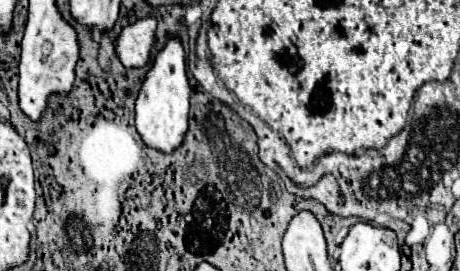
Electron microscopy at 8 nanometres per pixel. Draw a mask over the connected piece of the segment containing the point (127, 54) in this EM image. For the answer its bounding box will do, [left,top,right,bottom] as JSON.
[115,16,157,68]

